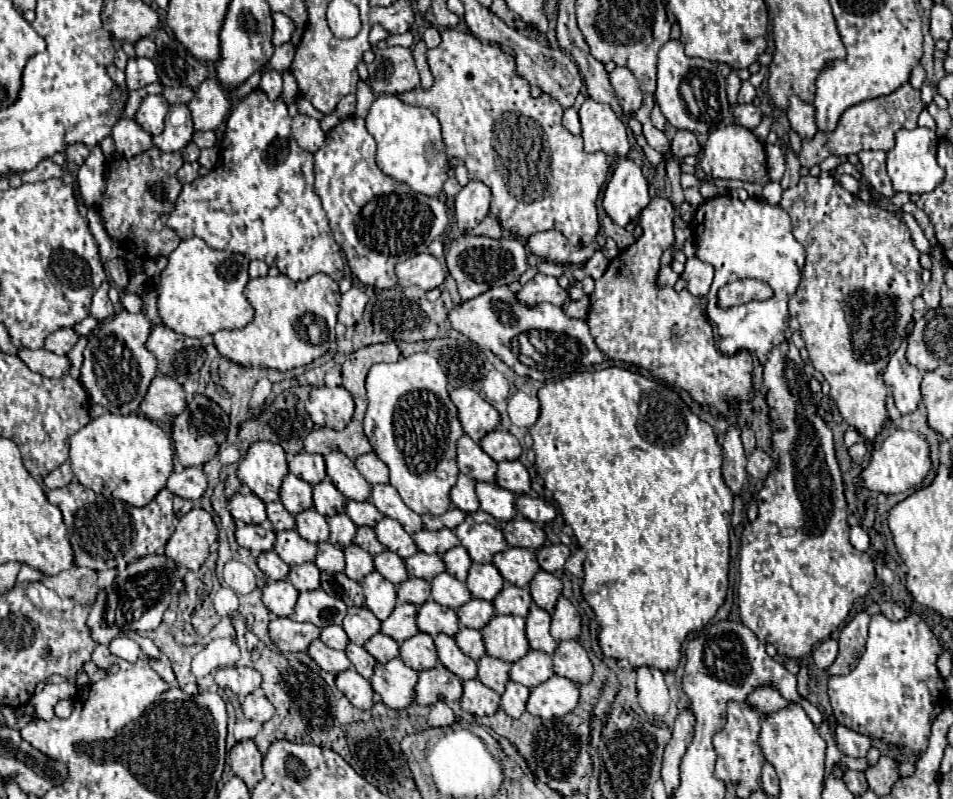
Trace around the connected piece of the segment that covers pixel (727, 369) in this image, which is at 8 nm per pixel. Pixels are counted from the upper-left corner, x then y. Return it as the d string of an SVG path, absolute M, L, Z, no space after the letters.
M653 198L649 206L641 212L639 224L643 228L643 236L625 248L615 260L609 262L607 272L601 280L595 282L595 292L591 294L591 310L589 310L589 328L591 336L595 338L597 348L611 360L623 362L631 368L641 368L643 372L649 372L653 378L661 378L669 384L675 384L683 390L687 390L695 402L705 406L713 414L725 414L729 408L727 400L731 396L747 400L755 394L753 390L753 366L751 366L751 354L747 350L737 352L733 356L723 354L715 346L713 328L707 320L707 316L701 312L699 298L689 294L687 290L675 292L671 286L659 288L657 274L659 274L659 260L661 254L673 246L673 216L675 208L667 198Z

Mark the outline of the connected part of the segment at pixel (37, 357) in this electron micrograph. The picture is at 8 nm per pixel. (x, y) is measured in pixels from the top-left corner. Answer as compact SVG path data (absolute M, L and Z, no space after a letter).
M21 348L17 354L33 372L47 378L63 378L69 374L71 362L67 356L57 356L49 350L25 350Z

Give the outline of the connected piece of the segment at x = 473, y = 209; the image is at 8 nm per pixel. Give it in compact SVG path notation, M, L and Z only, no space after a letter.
M469 180L455 196L455 220L463 232L469 232L489 214L491 190L479 180Z

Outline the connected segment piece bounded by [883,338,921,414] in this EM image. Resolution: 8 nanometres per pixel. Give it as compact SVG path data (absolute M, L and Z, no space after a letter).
M905 338L901 342L901 348L891 356L885 372L883 372L883 382L891 388L895 406L901 414L913 412L919 402L921 402L921 392L919 392L919 384L921 384L921 372L913 370L913 366L909 366L907 358L905 358Z

